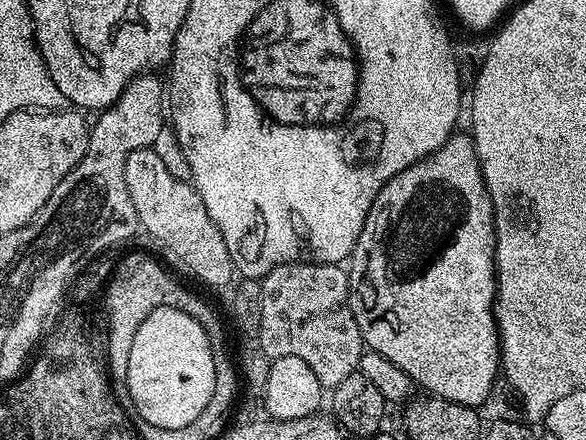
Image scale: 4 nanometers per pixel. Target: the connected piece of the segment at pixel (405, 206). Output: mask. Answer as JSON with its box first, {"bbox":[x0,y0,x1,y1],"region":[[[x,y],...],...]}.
{"bbox":[348,132,500,406],"region":[[[453,132],[438,152],[398,172],[378,192],[352,249],[348,303],[368,350],[398,364],[421,391],[433,398],[472,406],[494,393],[500,368],[496,325],[496,225],[476,145],[467,133]]]}

